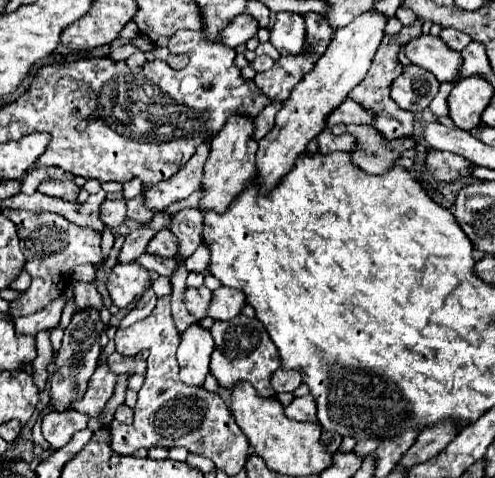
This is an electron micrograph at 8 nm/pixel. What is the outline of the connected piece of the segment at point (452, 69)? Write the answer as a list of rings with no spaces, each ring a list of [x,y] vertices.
[[[422,34],[420,38],[408,42],[404,46],[404,54],[410,58],[412,64],[422,66],[424,70],[432,72],[438,82],[458,82],[462,56],[448,48],[442,38],[434,38],[432,34]]]

